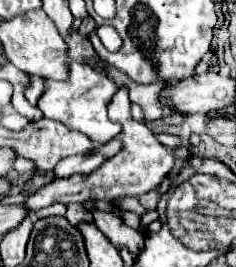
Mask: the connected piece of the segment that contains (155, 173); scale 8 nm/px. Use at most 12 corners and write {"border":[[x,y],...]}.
{"border":[[126,88],[108,116],[122,124],[122,152],[90,174],[52,180],[24,202],[116,200],[156,190],[172,150],[130,118]]}

